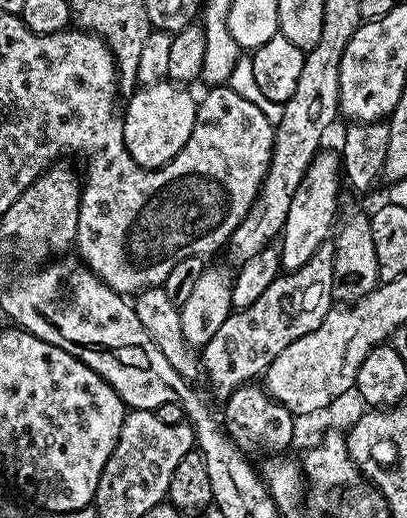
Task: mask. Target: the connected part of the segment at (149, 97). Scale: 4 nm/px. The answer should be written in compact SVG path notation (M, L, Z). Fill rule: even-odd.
M158 81L134 90L128 96L123 107L123 141L127 153L140 167L159 168L187 145L187 137L191 137L191 129L195 125L198 100L193 99L192 90L172 81Z

